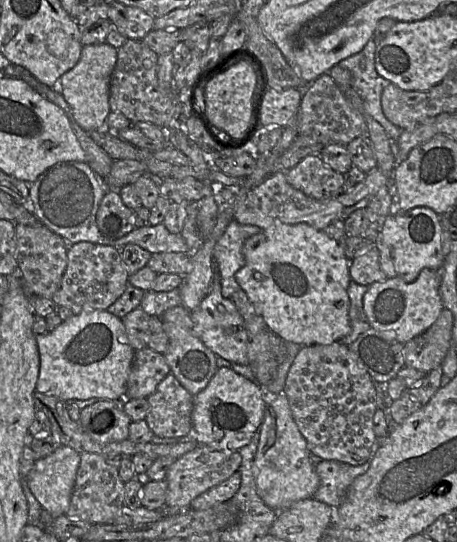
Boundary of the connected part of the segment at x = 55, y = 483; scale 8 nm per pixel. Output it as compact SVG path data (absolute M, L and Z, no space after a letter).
M61 446L50 455L38 459L26 477L28 486L40 505L54 518L65 515L75 486L80 465L80 453L68 446Z

